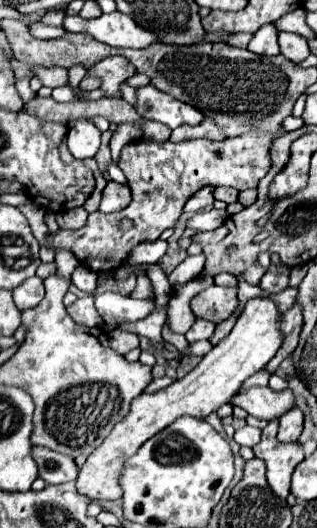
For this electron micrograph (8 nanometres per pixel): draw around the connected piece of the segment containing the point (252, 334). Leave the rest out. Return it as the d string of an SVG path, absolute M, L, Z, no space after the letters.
M251 299L245 305L243 313L239 315L233 331L223 341L219 341L191 373L187 373L183 379L177 379L175 383L171 383L169 387L157 393L151 393L151 395L141 393L131 403L127 417L121 419L113 427L109 437L87 457L77 477L77 491L91 499L101 499L101 501L121 499L119 477L127 457L133 457L133 453L137 453L137 449L147 439L151 439L155 433L171 425L175 419L183 415L203 419L209 413L217 411L223 403L229 403L231 397L241 387L241 383L253 373L261 371L275 357L283 341L279 321L281 321L281 313L277 311L273 301Z

